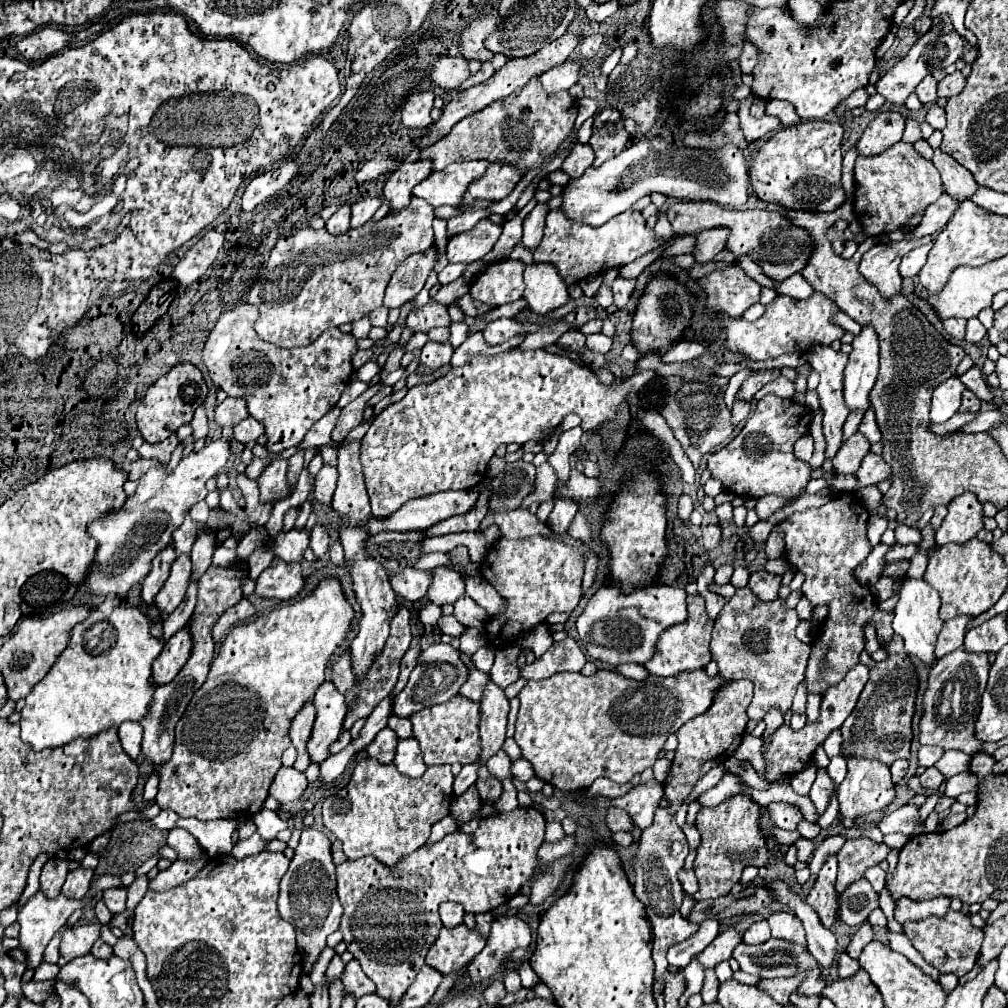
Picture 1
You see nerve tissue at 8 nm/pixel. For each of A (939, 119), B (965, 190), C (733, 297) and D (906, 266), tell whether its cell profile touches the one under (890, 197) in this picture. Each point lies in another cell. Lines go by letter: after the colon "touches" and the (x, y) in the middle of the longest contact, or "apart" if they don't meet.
A: apart
B: touches (938, 173)
C: apart
D: apart

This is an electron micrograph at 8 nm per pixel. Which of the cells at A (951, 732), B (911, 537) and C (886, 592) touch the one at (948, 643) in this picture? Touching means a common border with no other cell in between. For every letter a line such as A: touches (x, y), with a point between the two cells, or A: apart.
A: touches (950, 652)
B: apart
C: apart

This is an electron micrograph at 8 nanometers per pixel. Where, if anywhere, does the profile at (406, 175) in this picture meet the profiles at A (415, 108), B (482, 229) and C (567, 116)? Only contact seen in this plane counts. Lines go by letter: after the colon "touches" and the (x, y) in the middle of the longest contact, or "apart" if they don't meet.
A: apart
B: apart
C: touches (425, 159)

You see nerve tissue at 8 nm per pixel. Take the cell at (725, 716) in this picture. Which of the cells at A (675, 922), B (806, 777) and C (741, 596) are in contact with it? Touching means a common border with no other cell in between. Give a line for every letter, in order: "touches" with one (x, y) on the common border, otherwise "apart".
A: touches (669, 813)
B: apart
C: touches (752, 692)

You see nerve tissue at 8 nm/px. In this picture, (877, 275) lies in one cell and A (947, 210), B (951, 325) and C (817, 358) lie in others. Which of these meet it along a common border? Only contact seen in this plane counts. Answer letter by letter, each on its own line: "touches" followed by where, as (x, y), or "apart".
A: touches (921, 237)
B: apart
C: apart

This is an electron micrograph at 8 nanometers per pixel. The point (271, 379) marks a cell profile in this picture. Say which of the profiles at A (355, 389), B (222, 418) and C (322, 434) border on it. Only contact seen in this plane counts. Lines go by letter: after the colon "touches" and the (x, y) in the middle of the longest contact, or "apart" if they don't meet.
A: touches (343, 390)
B: touches (243, 400)
C: touches (314, 423)

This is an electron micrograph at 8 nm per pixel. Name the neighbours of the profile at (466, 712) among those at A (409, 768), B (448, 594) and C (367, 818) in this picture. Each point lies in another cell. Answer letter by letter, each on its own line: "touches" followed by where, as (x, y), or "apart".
A: touches (420, 750)
B: apart
C: touches (439, 764)

